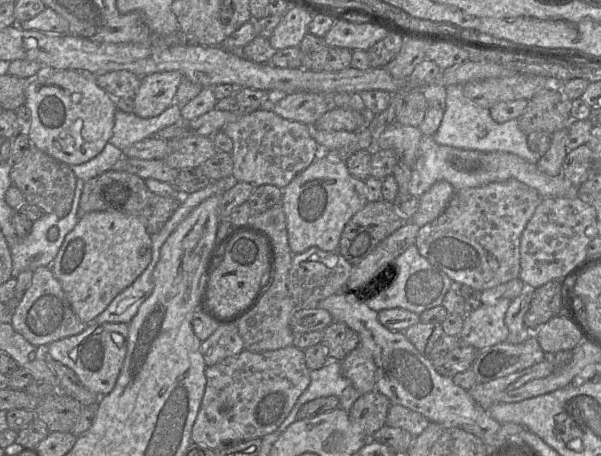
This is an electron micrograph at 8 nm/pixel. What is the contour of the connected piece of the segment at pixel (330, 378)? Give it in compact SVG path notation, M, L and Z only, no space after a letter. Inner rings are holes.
M329 360L322 368L310 371L310 384L307 389L300 395L296 404L282 422L282 424L276 429L280 431L280 434L294 421L297 420L297 414L299 409L305 403L315 400L320 397L336 396L339 401L339 407L349 412L353 403L362 395L358 390L354 388L351 382L346 379L341 373L341 361Z

